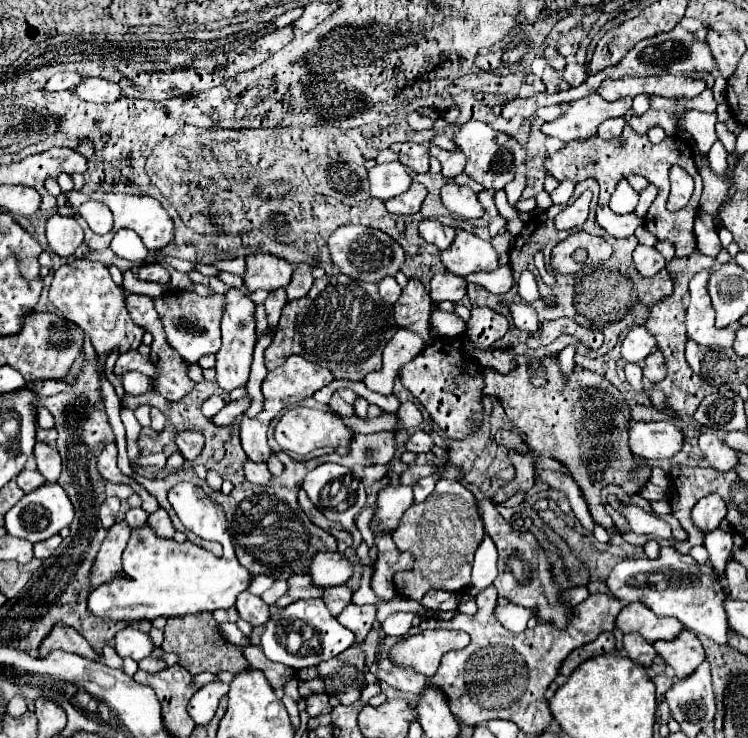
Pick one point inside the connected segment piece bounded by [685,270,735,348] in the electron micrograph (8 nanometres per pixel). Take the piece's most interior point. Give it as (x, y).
(700, 319)

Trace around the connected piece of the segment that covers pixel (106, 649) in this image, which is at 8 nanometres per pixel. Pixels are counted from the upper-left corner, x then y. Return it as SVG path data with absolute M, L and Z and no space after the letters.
M109 642L103 646L103 662L111 668L121 668L123 666L123 660L117 656L117 652L113 650L113 646Z

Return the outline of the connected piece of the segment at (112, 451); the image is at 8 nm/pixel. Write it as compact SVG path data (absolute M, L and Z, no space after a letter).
M115 444L105 446L105 450L103 450L101 456L99 456L97 468L99 468L99 474L101 474L107 482L125 482L125 484L129 484L129 478L123 476L121 470L117 468L117 446L115 446Z

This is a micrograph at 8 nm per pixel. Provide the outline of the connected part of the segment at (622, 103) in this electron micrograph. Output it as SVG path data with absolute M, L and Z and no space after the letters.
M589 94L577 102L571 102L571 108L557 120L545 122L541 132L563 142L571 140L589 140L597 136L601 122L617 116L625 116L631 110L631 98L621 98L615 102L603 100L599 94Z

